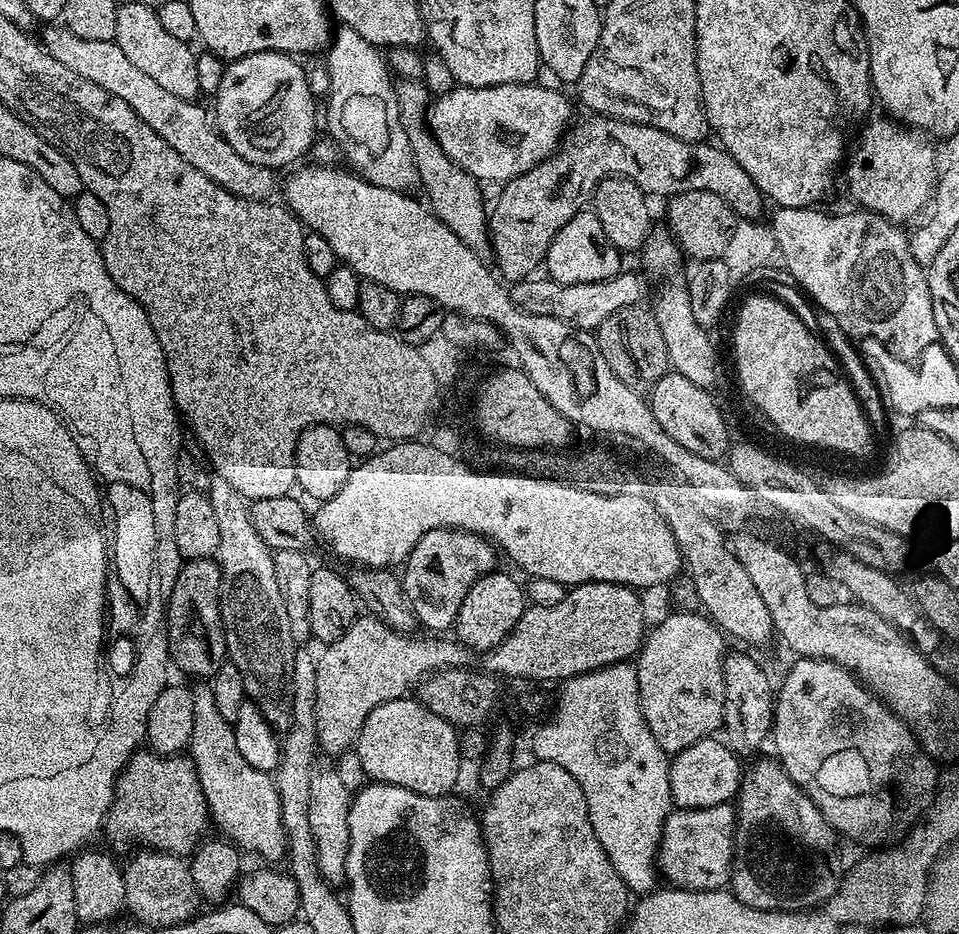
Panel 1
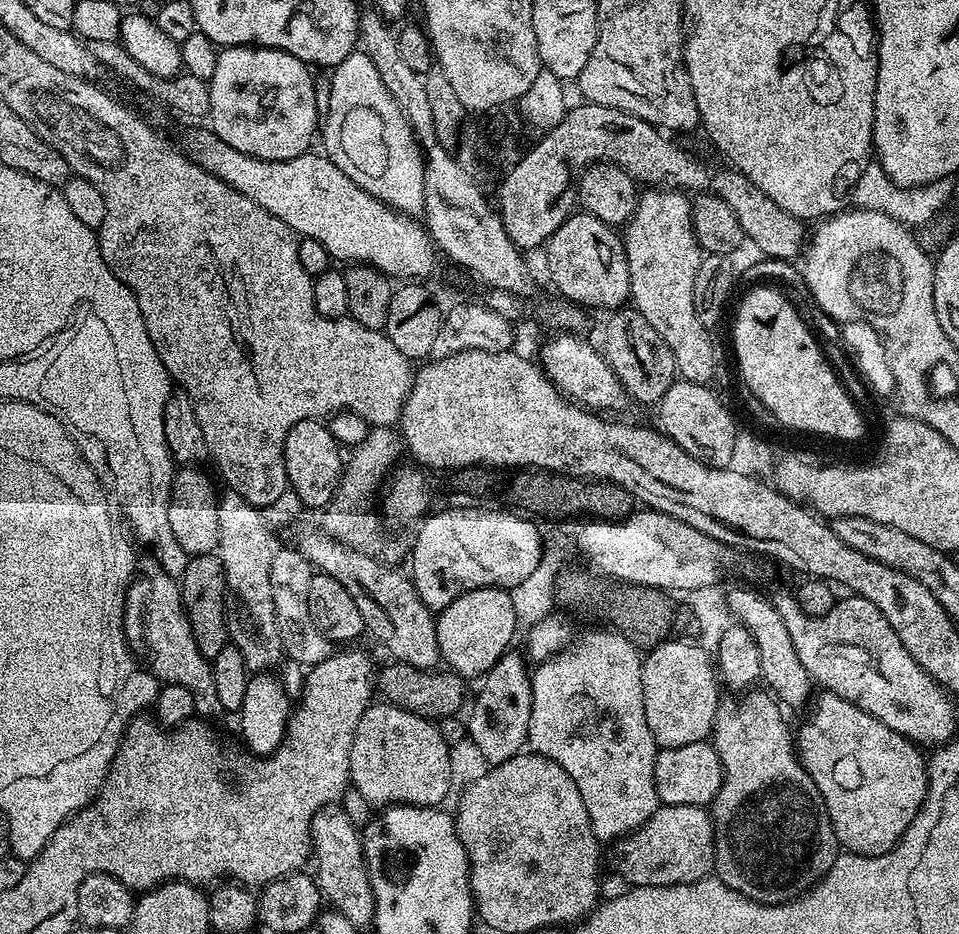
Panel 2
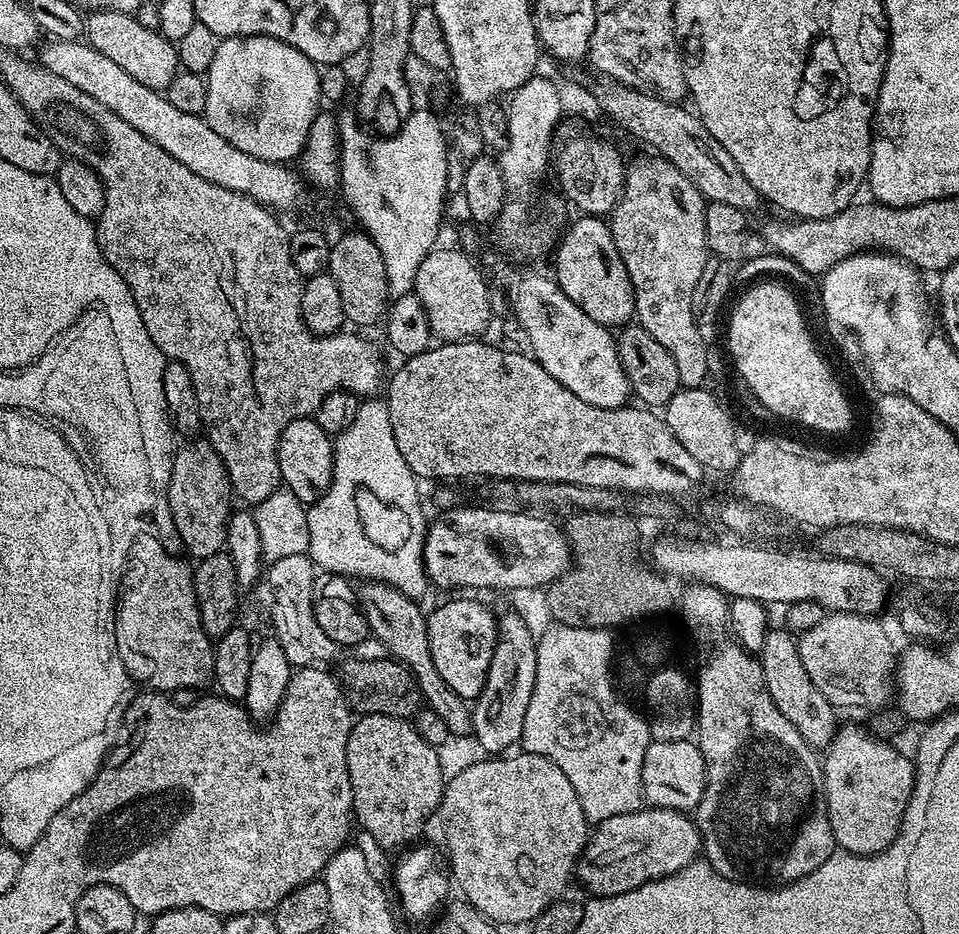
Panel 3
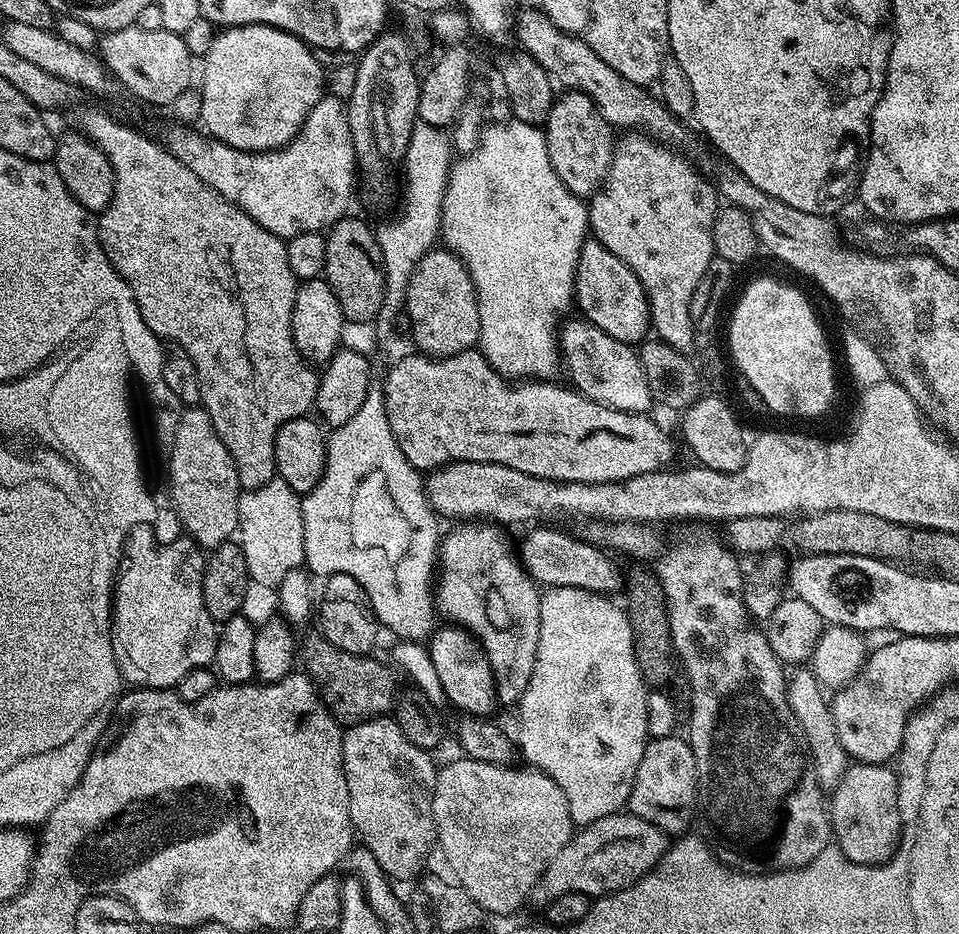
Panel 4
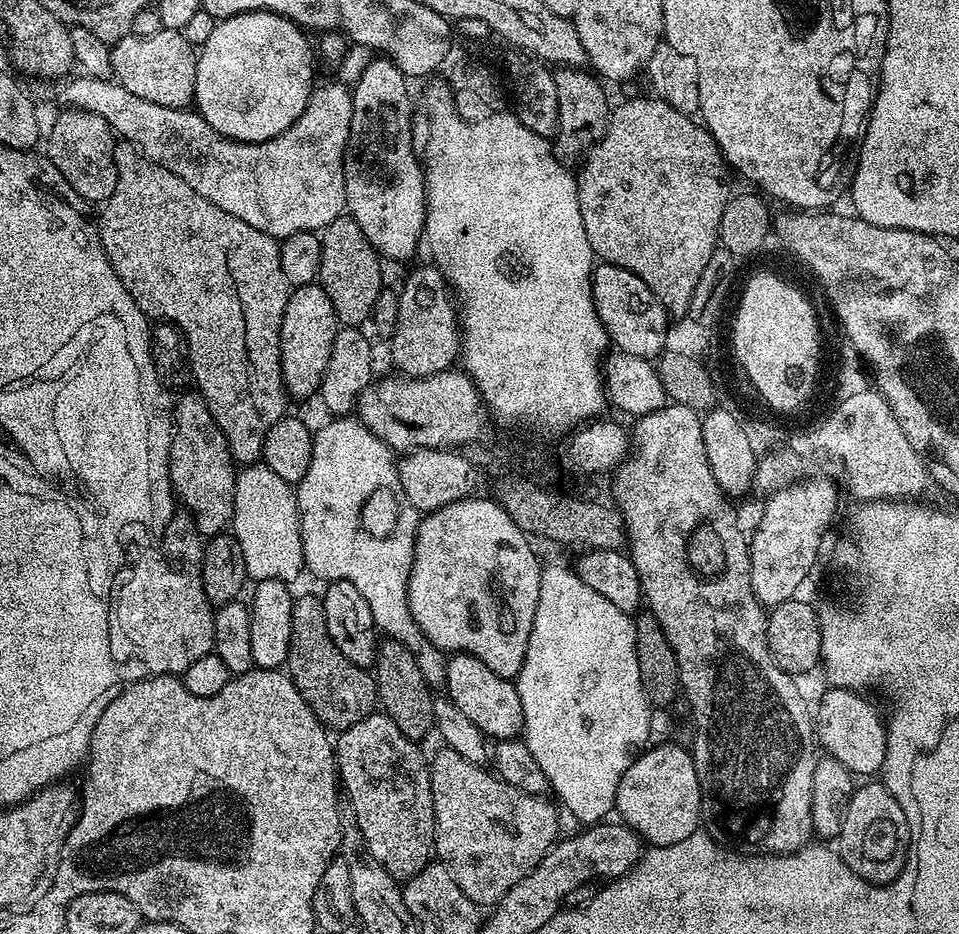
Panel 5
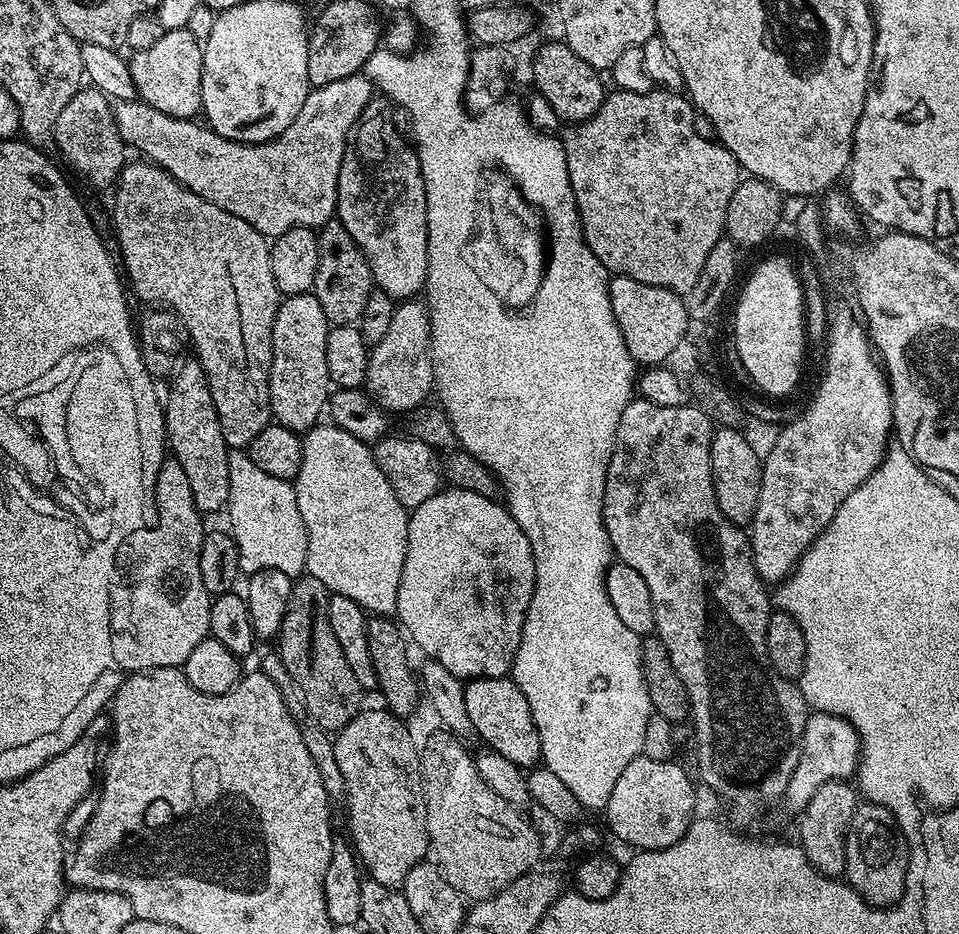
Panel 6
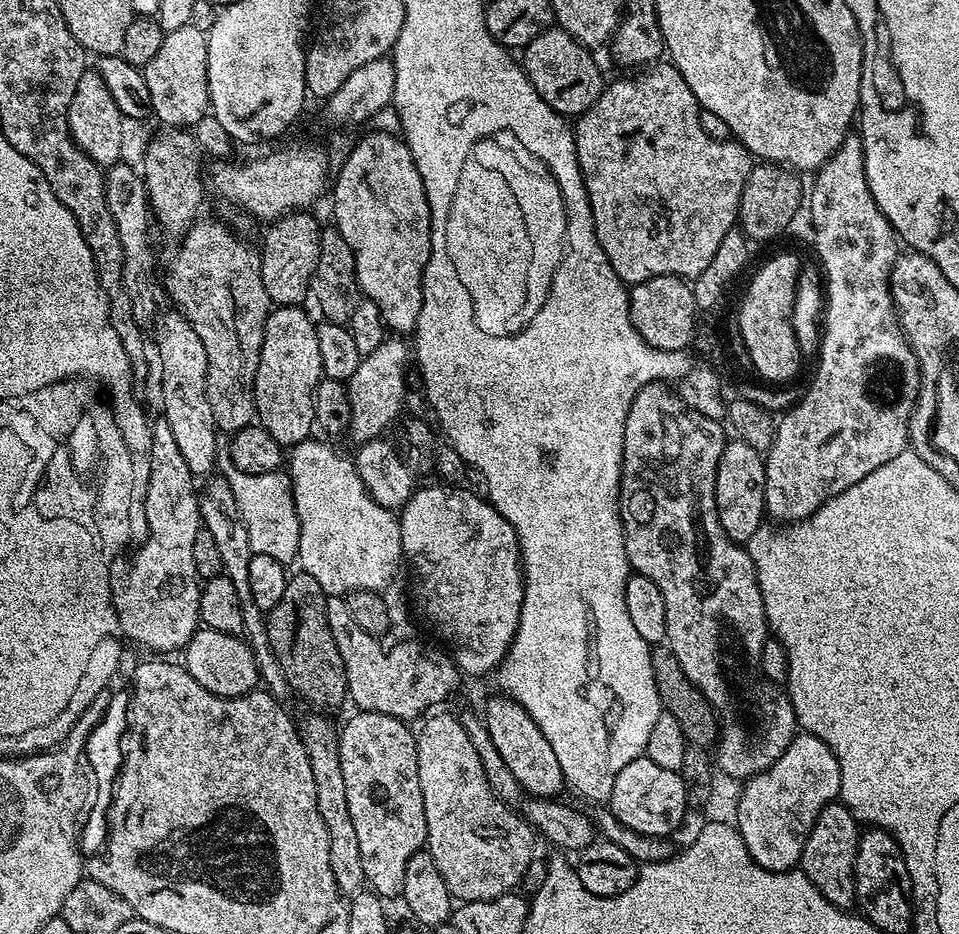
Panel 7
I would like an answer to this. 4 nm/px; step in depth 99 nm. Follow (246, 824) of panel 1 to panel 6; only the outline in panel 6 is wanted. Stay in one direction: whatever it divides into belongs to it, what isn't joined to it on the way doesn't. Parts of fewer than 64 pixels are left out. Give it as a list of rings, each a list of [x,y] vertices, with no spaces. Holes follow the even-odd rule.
[[[165,458],[162,466],[158,470],[158,478],[154,482],[154,499],[160,504],[160,528],[159,533],[154,540],[148,543],[148,555],[143,559],[143,568],[138,570],[138,575],[132,581],[132,600],[128,596],[116,596],[115,602],[115,619],[112,623],[115,629],[112,632],[113,656],[117,660],[117,665],[125,673],[144,672],[148,668],[180,668],[186,662],[186,658],[190,658],[190,653],[194,651],[194,646],[198,646],[198,642],[209,639],[210,633],[210,606],[213,597],[208,595],[206,586],[202,586],[202,574],[198,570],[198,558],[202,550],[202,542],[206,525],[204,525],[205,517],[196,509],[194,502],[194,490],[190,490],[190,481],[186,478],[186,473],[182,471],[182,466],[178,466],[178,462],[171,458]]]

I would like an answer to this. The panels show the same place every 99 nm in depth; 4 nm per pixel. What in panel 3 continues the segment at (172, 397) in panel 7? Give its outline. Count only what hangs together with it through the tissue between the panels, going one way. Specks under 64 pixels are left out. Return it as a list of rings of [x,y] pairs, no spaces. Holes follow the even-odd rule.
[[[192,438],[189,444],[175,449],[172,458],[172,473],[166,499],[169,502],[171,527],[184,543],[184,548],[197,561],[224,548],[228,529],[228,517],[234,511],[234,493],[226,466],[206,438]],[[200,439],[200,440],[196,440]]]

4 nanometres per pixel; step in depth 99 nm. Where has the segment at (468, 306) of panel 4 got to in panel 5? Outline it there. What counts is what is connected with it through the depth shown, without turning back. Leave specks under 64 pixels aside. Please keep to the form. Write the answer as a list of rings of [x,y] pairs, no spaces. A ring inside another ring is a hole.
[[[426,264],[409,274],[398,293],[398,322],[390,337],[395,369],[418,377],[447,371],[459,357],[460,331],[458,308],[444,275],[435,265]]]

